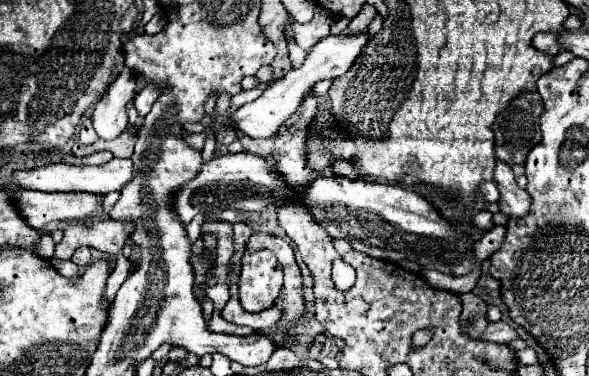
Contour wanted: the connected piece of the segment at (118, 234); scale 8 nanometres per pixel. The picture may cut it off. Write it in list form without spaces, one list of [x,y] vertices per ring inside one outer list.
[[[105,218],[99,220],[95,224],[79,224],[79,222],[69,222],[63,228],[65,236],[63,242],[55,246],[55,256],[53,258],[61,258],[61,260],[69,260],[73,250],[77,250],[79,246],[89,246],[95,248],[103,254],[113,254],[117,258],[119,264],[125,262],[123,258],[123,246],[127,242],[127,238],[133,234],[133,220],[113,220],[113,218]]]

